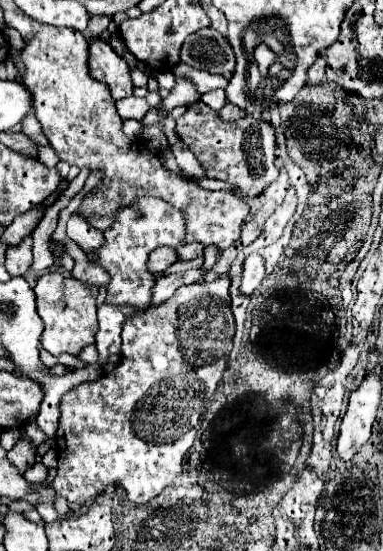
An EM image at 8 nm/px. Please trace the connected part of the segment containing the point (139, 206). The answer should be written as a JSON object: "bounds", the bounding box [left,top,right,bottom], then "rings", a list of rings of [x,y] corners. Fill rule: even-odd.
{"bounds":[91,199,183,307],"rings":[[[135,199],[135,203],[131,207],[127,207],[125,211],[117,211],[117,215],[113,215],[115,223],[105,231],[105,245],[99,249],[99,255],[97,257],[91,257],[91,261],[99,263],[101,267],[105,267],[111,275],[111,283],[107,287],[107,303],[113,303],[113,305],[133,305],[133,307],[145,307],[149,305],[151,301],[151,289],[155,285],[155,279],[153,275],[147,271],[147,257],[153,249],[157,247],[179,247],[183,245],[183,215],[181,211],[177,211],[173,205],[161,201],[161,199]]]}

